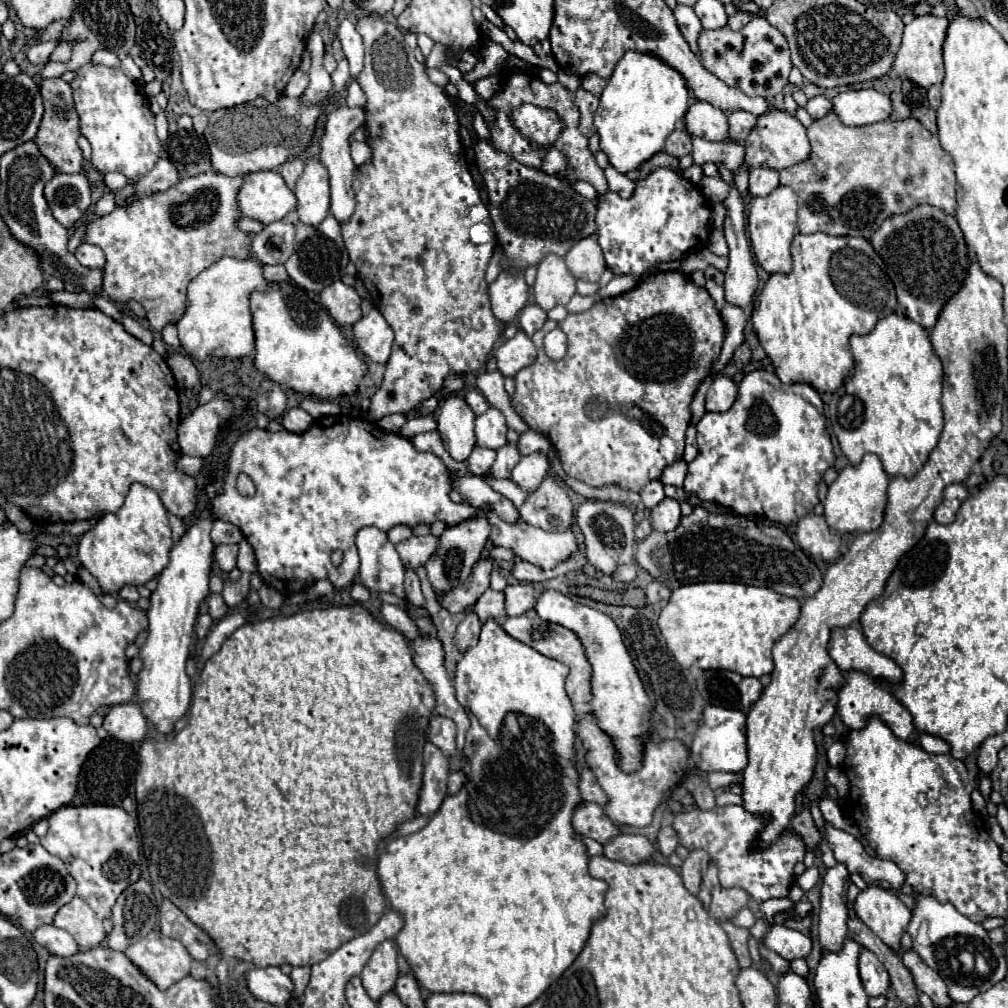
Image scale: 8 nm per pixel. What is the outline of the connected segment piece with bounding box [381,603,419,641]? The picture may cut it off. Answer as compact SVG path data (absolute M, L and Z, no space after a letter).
M381 603L381 615L383 615L387 625L391 625L397 631L401 631L409 641L413 641L419 635L415 623L411 621L411 617L401 607L391 605L391 603Z

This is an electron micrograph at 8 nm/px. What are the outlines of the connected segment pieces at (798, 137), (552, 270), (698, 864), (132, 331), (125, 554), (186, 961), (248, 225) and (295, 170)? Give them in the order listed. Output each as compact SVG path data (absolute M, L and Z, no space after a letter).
M773 109L769 113L761 115L757 119L755 129L749 133L749 137L745 141L745 161L743 161L743 165L747 169L769 167L769 169L781 171L781 169L787 169L787 167L793 167L797 163L807 161L809 155L811 155L811 145L809 145L809 139L805 135L805 127L795 117L791 117L787 111Z
M547 255L537 267L537 279L533 285L535 303L549 311L555 305L567 305L575 295L575 279L569 275L563 257Z
M695 849L689 853L685 863L681 865L681 877L683 877L683 883L689 889L689 893L693 893L693 895L699 893L701 873L707 863L709 863L709 853L703 849Z
M123 315L123 317L121 317L121 325L125 327L125 331L127 331L129 335L137 337L139 341L143 341L143 343L147 343L147 345L153 343L153 335L151 335L151 331L149 331L141 321L137 321L135 317L131 317L131 315Z
M133 483L123 507L101 517L97 525L79 539L77 557L79 563L99 581L101 591L109 595L119 593L125 585L145 585L159 575L169 563L171 547L171 527L159 495L141 483Z
M153 929L143 939L129 945L125 955L161 989L171 987L191 971L191 955L183 943L165 937L159 929Z
M243 215L239 217L239 229L245 231L245 233L257 233L257 231L261 231L261 227L263 227L263 223L259 223L255 219L243 217Z
M295 157L295 159L287 161L281 167L281 177L285 179L285 183L287 183L289 189L295 187L295 183L297 183L297 179L299 179L301 173L303 173L303 161L301 161L301 157Z

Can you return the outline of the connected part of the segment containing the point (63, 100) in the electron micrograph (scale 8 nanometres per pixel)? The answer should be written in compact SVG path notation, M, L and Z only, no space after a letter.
M61 77L59 79L43 79L41 95L43 95L43 105L45 105L45 115L43 115L43 121L35 135L35 143L41 151L41 155L61 173L81 173L83 171L83 155L77 145L81 131L79 131L79 117L75 111L71 85L67 81L63 81Z

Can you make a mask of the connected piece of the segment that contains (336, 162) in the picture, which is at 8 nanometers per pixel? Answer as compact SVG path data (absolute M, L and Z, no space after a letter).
M339 107L327 115L325 135L321 139L321 163L328 171L330 184L330 209L329 213L339 221L345 223L351 219L355 211L355 193L353 193L353 173L355 163L349 155L349 135L365 123L365 111L359 107Z

